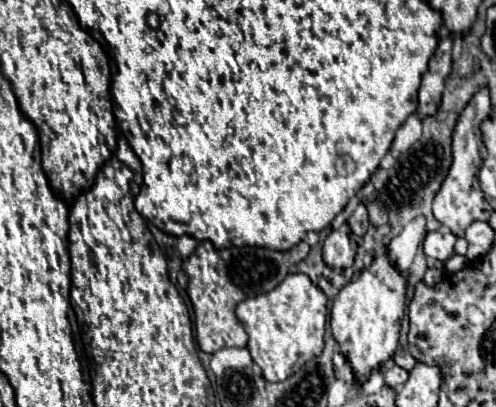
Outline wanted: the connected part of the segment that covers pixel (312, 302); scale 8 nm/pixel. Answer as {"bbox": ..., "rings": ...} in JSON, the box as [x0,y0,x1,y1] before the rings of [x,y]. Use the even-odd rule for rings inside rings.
{"bbox":[237,274,327,382],"rings":[[[289,274],[269,294],[253,296],[237,306],[237,318],[249,334],[249,352],[261,368],[267,382],[283,382],[295,374],[305,362],[323,350],[323,334],[327,320],[327,296],[305,274]]]}

